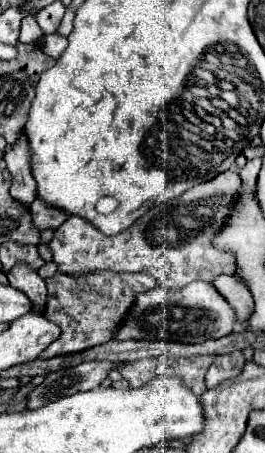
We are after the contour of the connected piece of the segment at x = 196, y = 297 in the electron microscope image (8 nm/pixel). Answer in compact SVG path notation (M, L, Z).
M190 282L182 290L152 288L136 296L126 322L120 326L116 340L170 340L184 344L198 344L204 340L216 340L232 332L236 322L234 308L218 294L218 290L208 282Z

